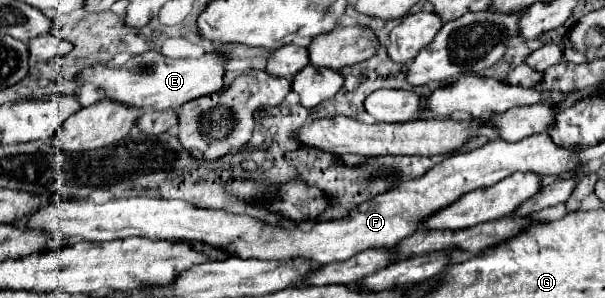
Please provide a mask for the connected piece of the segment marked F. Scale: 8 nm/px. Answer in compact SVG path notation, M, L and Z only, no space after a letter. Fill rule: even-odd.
M537 133L517 143L495 139L469 153L455 153L453 157L437 163L423 177L413 181L401 181L397 187L355 207L349 217L337 221L321 221L311 231L301 231L301 229L287 231L281 227L261 223L247 215L233 215L215 209L197 209L185 201L151 199L151 197L111 199L103 205L95 205L91 199L51 203L45 209L29 215L23 221L23 225L41 227L49 231L49 235L61 233L69 241L81 241L81 239L113 241L125 237L203 239L207 243L217 243L217 247L229 247L229 251L233 251L233 255L237 257L255 257L255 259L307 257L313 259L313 263L325 265L331 261L345 261L369 247L383 247L383 245L395 247L397 243L401 243L401 239L413 235L413 231L419 229L421 219L425 219L429 211L447 207L461 195L479 187L495 185L497 181L517 171L521 173L531 171L537 175L559 175L563 171L575 169L577 165L579 165L577 153L565 151L555 143L549 143L547 133ZM259 227L267 227L267 229L259 229Z

